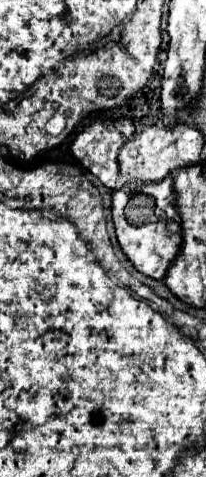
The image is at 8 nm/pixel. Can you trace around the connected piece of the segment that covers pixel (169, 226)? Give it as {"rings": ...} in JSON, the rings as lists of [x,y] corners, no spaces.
{"rings":[[[165,177],[163,183],[153,183],[153,185],[145,185],[147,191],[141,189],[141,193],[149,195],[155,199],[155,207],[159,207],[159,211],[163,211],[163,215],[159,215],[159,219],[155,223],[143,225],[139,229],[129,229],[131,225],[127,223],[127,217],[123,215],[123,209],[127,207],[127,195],[129,193],[117,193],[113,191],[113,223],[115,223],[115,231],[117,231],[117,241],[121,245],[121,251],[127,255],[127,259],[131,261],[131,265],[157,281],[163,281],[163,275],[167,275],[167,267],[171,267],[171,263],[175,261],[175,255],[179,255],[179,247],[181,247],[181,227],[179,227],[179,213],[175,213],[175,191],[173,191],[173,177]]]}

